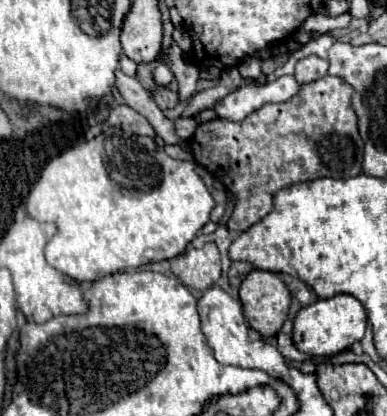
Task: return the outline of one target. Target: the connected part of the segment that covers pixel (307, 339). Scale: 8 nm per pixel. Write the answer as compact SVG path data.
M336 294L328 300L316 300L310 306L304 306L294 318L294 346L300 352L312 356L334 356L342 350L348 350L354 342L360 342L366 332L368 316L362 304L350 294Z

